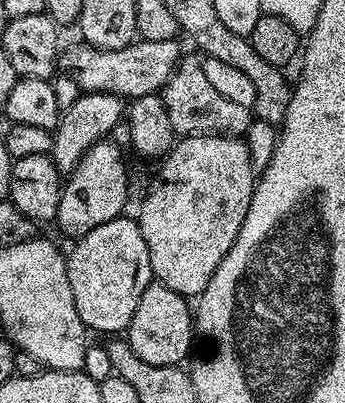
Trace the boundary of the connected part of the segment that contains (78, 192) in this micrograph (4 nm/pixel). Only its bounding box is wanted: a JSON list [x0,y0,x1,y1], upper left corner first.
[55,141,129,237]

